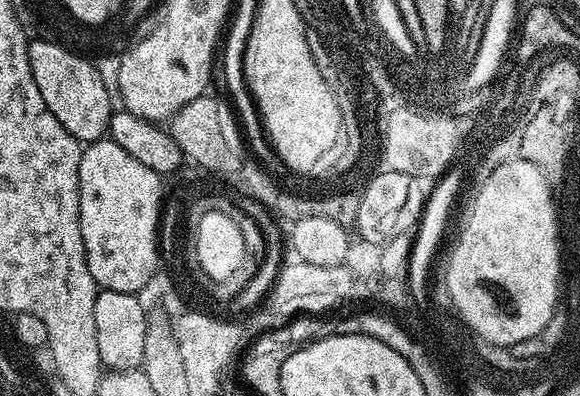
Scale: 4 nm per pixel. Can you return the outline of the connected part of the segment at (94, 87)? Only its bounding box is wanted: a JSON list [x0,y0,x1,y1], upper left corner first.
[29,40,115,144]

